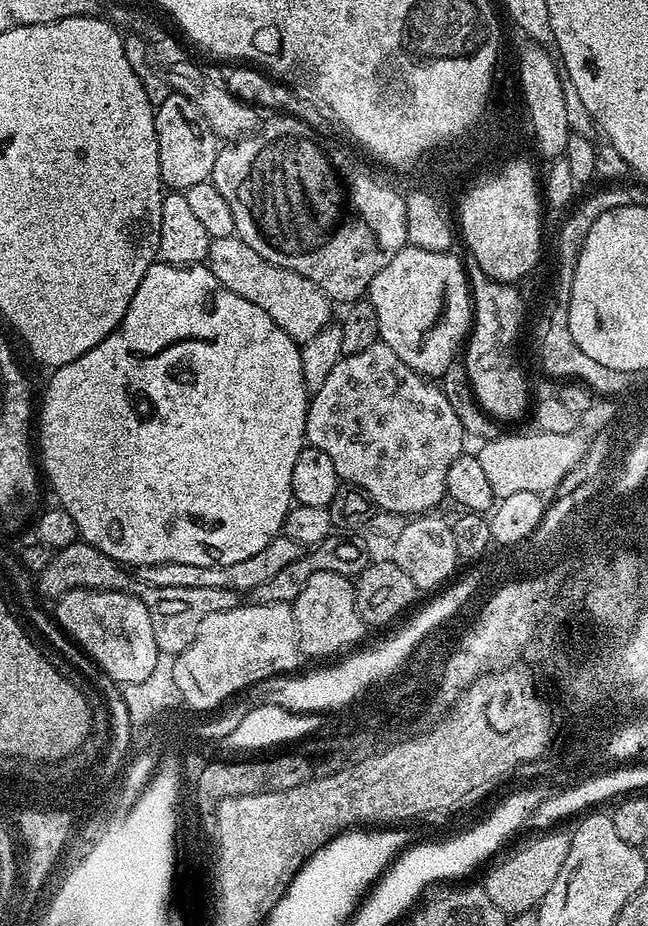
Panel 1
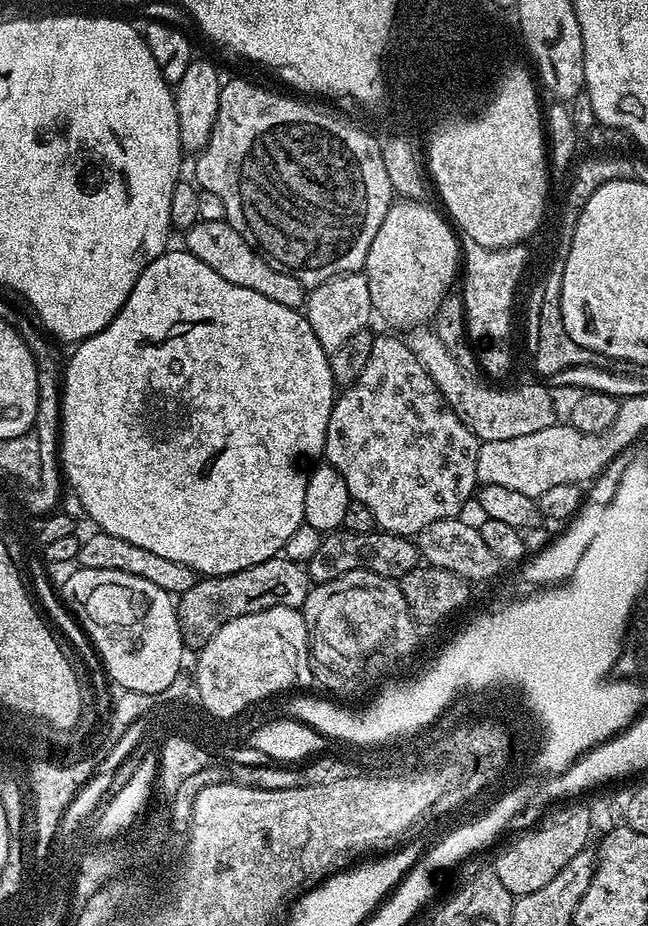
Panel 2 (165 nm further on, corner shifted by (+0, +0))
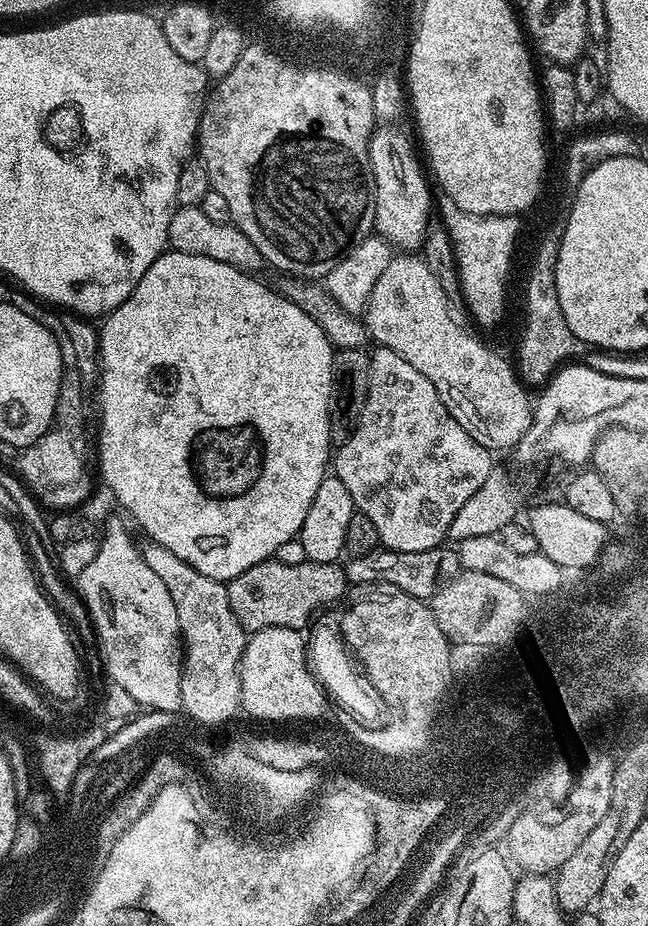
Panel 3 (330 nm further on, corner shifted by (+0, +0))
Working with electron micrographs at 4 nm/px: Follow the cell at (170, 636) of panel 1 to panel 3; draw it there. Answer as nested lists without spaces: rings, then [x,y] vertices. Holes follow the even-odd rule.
[[[273,558],[263,560],[258,566],[250,566],[250,570],[238,574],[238,578],[227,581],[226,587],[230,610],[234,610],[243,628],[254,633],[274,626],[307,629],[313,617],[321,610],[335,605],[339,601],[336,599],[344,591],[345,595],[350,585],[339,563],[303,560],[298,566],[286,566],[286,562],[278,562]]]

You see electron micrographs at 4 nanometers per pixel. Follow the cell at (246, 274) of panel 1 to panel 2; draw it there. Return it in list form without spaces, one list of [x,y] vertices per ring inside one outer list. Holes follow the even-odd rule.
[[[199,219],[194,226],[186,229],[183,236],[186,251],[194,258],[206,262],[206,266],[210,266],[214,274],[226,278],[226,282],[234,282],[234,286],[246,286],[246,290],[258,290],[258,294],[279,302],[281,306],[290,306],[297,310],[305,307],[305,284],[253,250],[251,244],[246,243],[244,236],[238,234],[238,230],[234,230],[234,226],[230,226],[227,220],[210,222]]]

